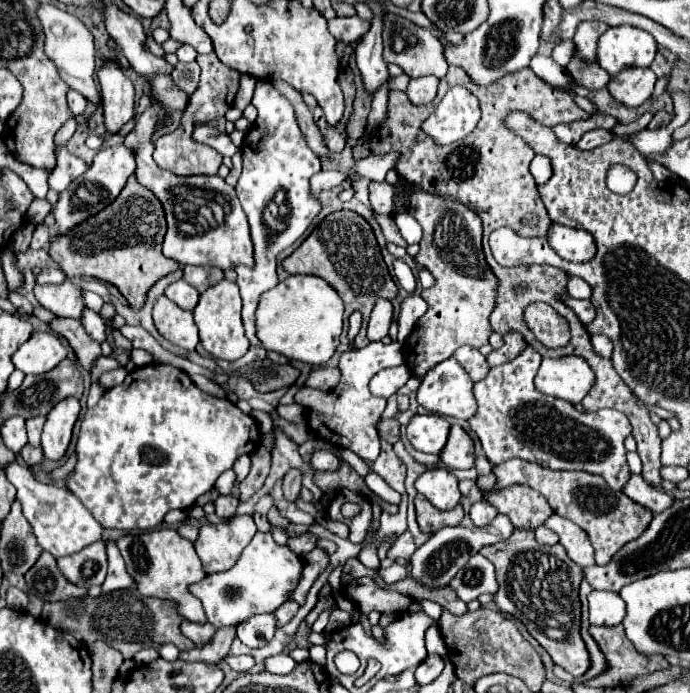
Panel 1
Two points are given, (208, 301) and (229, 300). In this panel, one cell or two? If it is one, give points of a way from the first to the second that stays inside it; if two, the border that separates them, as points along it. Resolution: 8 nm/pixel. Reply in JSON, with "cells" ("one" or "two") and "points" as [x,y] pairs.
{"cells":"one","points":[[218,301]]}

